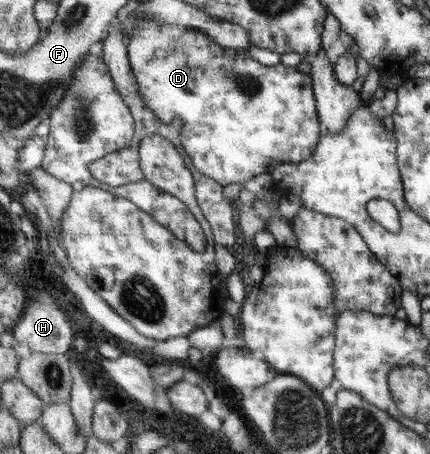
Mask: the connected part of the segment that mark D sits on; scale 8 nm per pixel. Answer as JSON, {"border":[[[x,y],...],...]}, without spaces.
{"border":[[[138,20],[132,28],[132,34],[126,42],[129,52],[130,67],[133,68],[133,74],[137,77],[137,88],[144,98],[145,105],[157,115],[166,125],[170,125],[172,120],[179,116],[182,121],[181,143],[185,154],[191,158],[191,164],[202,174],[209,175],[216,182],[227,184],[247,184],[252,183],[254,176],[271,172],[275,166],[282,163],[299,163],[308,161],[313,153],[316,152],[318,141],[321,141],[319,118],[317,115],[317,103],[313,94],[313,79],[304,73],[300,73],[298,68],[287,68],[282,64],[277,66],[263,66],[260,62],[252,59],[244,49],[227,49],[220,46],[217,42],[210,39],[209,35],[202,34],[201,31],[192,30],[186,26],[174,26],[174,24],[160,24],[160,22],[146,22]]]}

